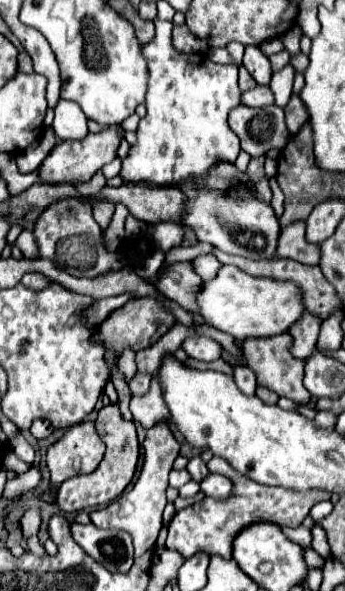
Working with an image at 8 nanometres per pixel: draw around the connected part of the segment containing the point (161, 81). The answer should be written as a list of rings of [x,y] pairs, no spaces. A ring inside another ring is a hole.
[[[154,19],[156,35],[144,45],[148,61],[150,85],[146,93],[148,113],[140,119],[138,141],[122,159],[120,177],[124,183],[148,181],[158,187],[176,187],[184,193],[184,213],[180,223],[190,227],[198,241],[210,243],[216,249],[242,255],[248,259],[270,259],[278,243],[278,219],[268,203],[246,195],[228,195],[204,185],[204,177],[212,165],[220,161],[234,163],[240,147],[238,137],[226,125],[230,109],[240,105],[238,67],[210,63],[204,53],[178,53],[172,45],[172,23]],[[236,229],[246,235],[246,241],[236,241]]]

